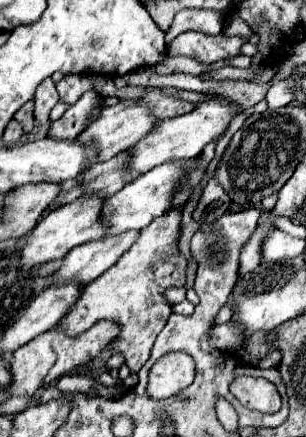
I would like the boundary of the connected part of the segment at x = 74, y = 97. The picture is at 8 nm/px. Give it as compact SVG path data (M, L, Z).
M69 74L57 82L57 92L65 104L75 104L83 96L83 92L91 88L93 88L93 80L91 76L85 74Z

